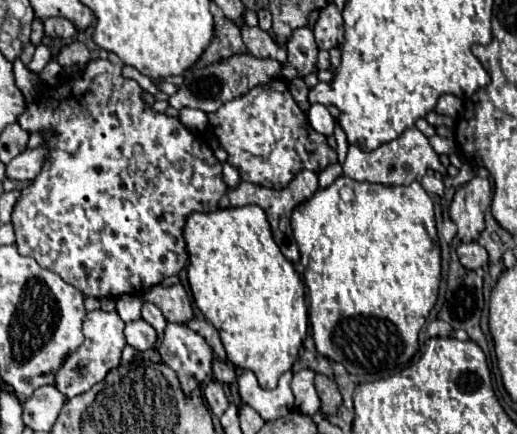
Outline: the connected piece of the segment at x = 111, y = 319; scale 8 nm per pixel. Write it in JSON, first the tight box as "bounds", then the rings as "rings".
{"bounds":[56,309,126,399],"rings":[[[96,309],[96,311],[90,311],[86,313],[86,319],[84,319],[84,345],[72,353],[64,365],[60,367],[60,373],[56,373],[56,387],[70,399],[70,397],[76,397],[80,393],[86,393],[92,385],[96,385],[98,381],[102,381],[106,377],[106,373],[114,367],[120,365],[120,355],[122,355],[122,349],[126,345],[126,339],[124,339],[124,321],[120,321],[120,315],[116,311],[102,311],[102,309]]]}

